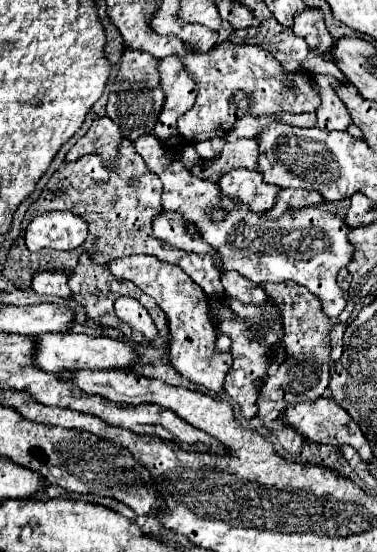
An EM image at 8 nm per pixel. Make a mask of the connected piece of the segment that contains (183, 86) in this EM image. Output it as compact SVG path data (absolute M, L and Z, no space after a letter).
M167 56L159 64L161 74L161 90L165 92L165 106L159 116L159 122L153 128L153 134L159 140L177 138L179 128L177 120L183 112L191 110L197 98L197 84L191 80L191 74L185 70L183 62L177 56Z

